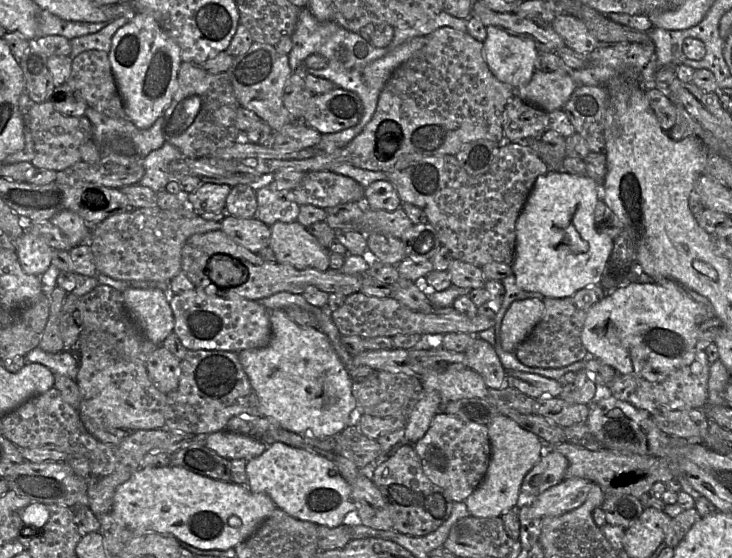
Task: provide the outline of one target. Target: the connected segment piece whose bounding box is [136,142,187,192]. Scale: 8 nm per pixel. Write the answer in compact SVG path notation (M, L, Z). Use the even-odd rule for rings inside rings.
M165 142L162 148L150 152L143 159L145 174L139 184L151 188L154 192L166 189L170 181L168 166L174 160L180 160L185 157L178 148Z

